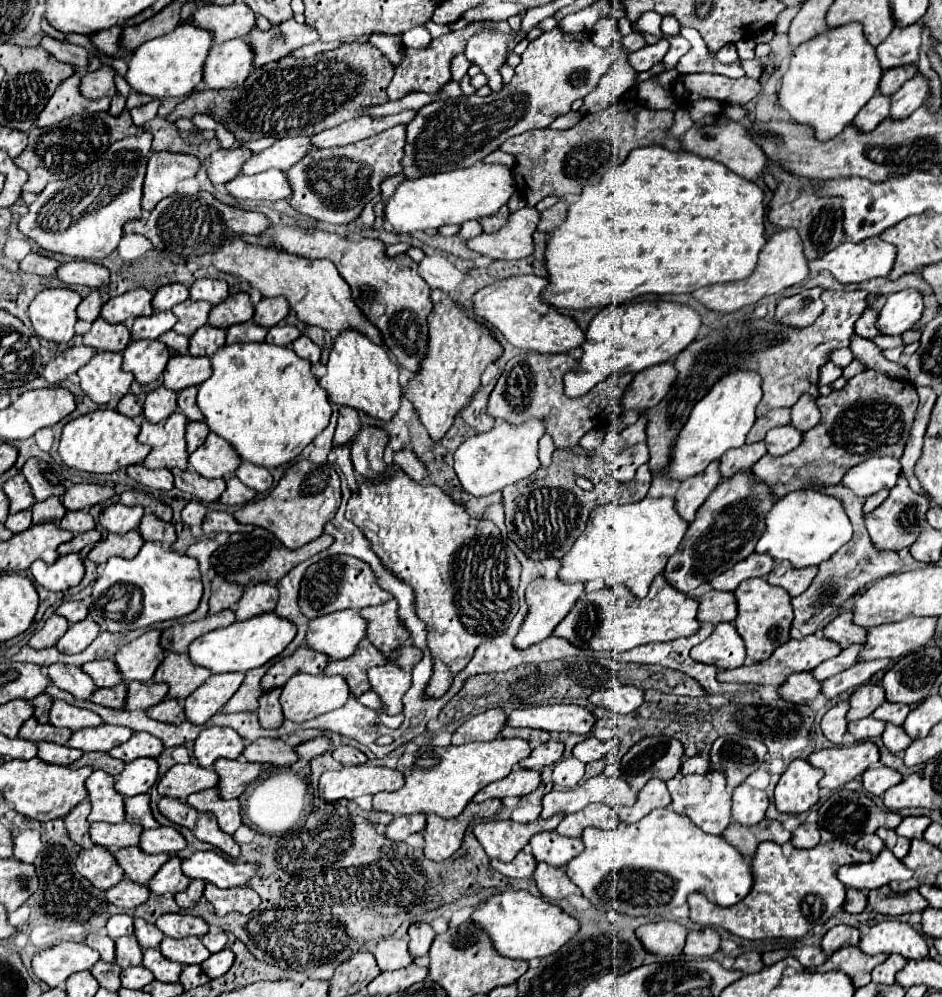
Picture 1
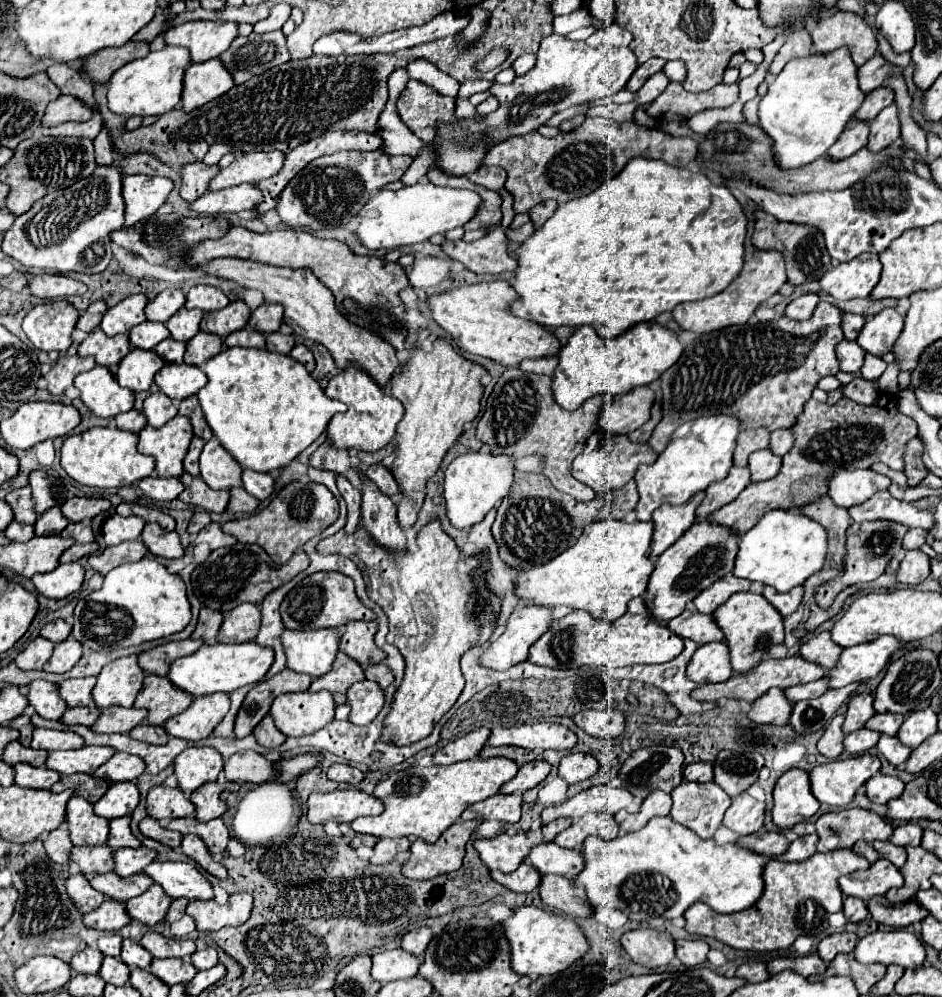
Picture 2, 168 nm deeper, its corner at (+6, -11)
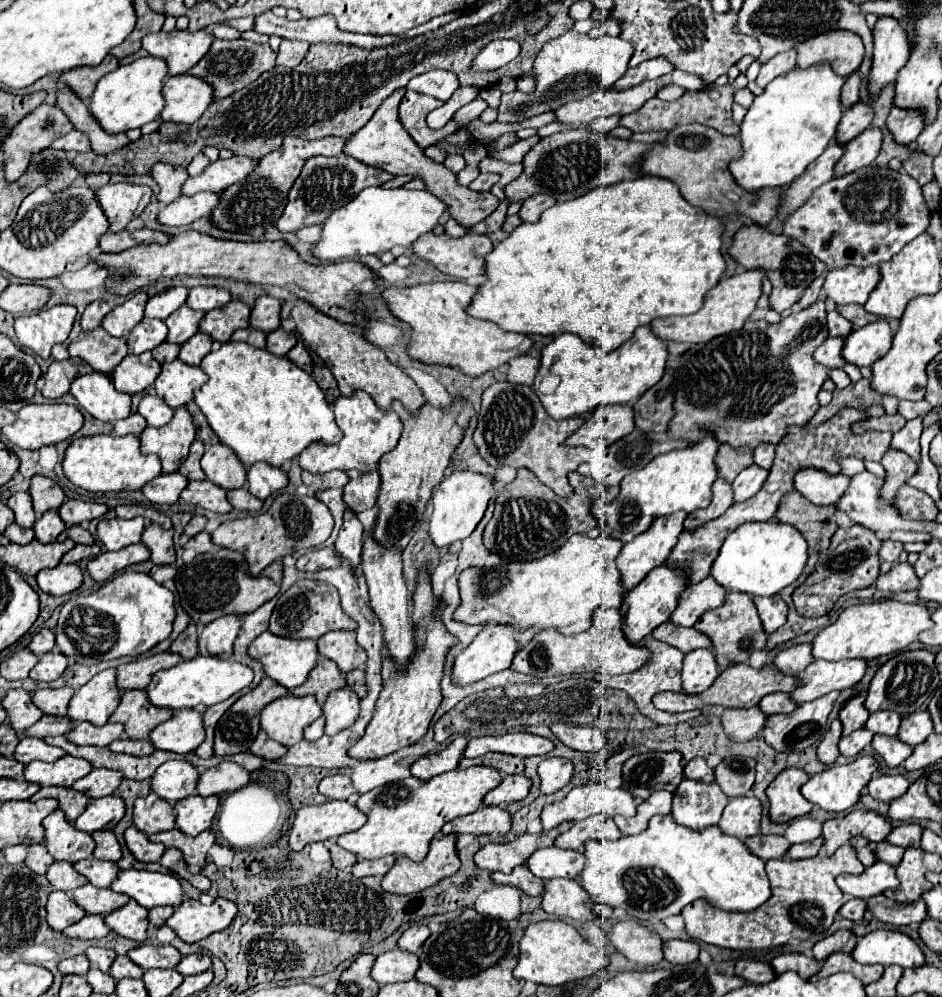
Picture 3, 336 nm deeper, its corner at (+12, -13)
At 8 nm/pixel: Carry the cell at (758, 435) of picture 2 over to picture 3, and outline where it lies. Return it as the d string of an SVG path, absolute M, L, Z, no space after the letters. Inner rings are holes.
M722 443L716 455L718 477L726 479L728 483L732 483L732 479L736 479L736 475L752 463L754 459L750 447L728 447L728 443Z

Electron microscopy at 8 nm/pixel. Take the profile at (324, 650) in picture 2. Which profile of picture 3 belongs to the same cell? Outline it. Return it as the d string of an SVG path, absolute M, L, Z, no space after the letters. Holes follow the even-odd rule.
M264 631L256 637L248 653L264 665L264 671L276 683L294 689L304 683L318 663L316 641L312 639L288 639Z

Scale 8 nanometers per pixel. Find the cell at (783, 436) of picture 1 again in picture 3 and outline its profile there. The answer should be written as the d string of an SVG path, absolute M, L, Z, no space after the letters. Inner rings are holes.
M754 463L750 467L746 467L744 471L740 471L738 477L732 481L734 501L744 501L744 499L750 499L752 495L756 495L762 489L766 477L768 477L768 471L762 467L756 467Z

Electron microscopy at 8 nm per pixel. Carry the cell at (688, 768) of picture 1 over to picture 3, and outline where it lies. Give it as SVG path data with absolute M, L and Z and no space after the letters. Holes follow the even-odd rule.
M698 757L686 763L684 767L684 777L686 779L694 779L694 781L704 781L704 783L712 783L714 781L714 769L710 769L706 765L706 759Z

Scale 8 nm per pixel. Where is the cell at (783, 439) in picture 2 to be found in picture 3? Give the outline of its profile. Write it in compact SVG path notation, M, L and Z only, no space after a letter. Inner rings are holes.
M762 443L754 449L754 463L764 467L764 469L770 469L772 467L772 461L774 461L774 449L772 443Z

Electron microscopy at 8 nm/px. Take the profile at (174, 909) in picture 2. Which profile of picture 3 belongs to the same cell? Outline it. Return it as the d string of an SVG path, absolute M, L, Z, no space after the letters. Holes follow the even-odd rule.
M168 905L168 907L156 907L156 909L152 909L150 915L148 915L150 927L152 927L152 929L154 929L154 927L162 927L172 913L174 913L174 907L170 907L170 905Z

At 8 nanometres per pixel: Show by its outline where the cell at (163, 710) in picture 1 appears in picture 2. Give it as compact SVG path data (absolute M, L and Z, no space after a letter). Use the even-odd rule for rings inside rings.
M138 725L130 731L130 737L136 741L144 741L150 745L166 745L166 741L170 739L170 735L164 731L164 727L152 727L152 725Z

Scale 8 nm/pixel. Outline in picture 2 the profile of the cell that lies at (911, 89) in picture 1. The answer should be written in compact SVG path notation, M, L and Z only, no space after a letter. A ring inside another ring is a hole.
M890 105L882 109L874 121L870 121L870 137L868 137L868 149L872 153L878 153L886 149L894 139L900 137L900 121L896 105Z

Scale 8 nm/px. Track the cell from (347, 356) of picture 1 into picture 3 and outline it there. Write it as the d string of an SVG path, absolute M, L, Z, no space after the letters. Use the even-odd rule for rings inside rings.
M354 391L350 397L340 395L334 405L334 415L336 423L342 429L344 437L340 443L326 445L326 443L310 443L308 449L300 453L300 467L312 473L326 473L332 469L344 469L344 471L370 471L374 465L380 461L384 453L396 447L400 433L402 433L402 423L400 417L394 411L384 411L380 409L374 399L364 393L364 391Z

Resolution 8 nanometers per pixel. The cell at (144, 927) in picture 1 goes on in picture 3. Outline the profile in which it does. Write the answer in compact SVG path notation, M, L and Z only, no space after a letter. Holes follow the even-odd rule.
M118 955L110 967L110 975L118 981L124 977L132 977L132 979L140 979L142 977L142 967L136 967L126 955Z

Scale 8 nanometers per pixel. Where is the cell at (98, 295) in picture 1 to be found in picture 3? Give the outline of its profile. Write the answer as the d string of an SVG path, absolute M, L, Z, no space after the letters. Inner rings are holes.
M94 301L94 303L90 303L90 305L86 307L86 311L82 313L82 319L80 319L82 331L84 331L84 333L94 331L94 329L100 325L102 317L104 317L108 311L110 311L110 305L108 305L106 301Z

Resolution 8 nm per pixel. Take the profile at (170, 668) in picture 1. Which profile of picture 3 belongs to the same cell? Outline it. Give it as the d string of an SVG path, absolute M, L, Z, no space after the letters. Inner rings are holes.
M132 689L124 691L122 701L110 721L124 723L126 735L130 739L148 739L150 731L172 715L174 711L164 711L164 707L152 707L152 703L148 703L148 695L144 695L144 689Z

